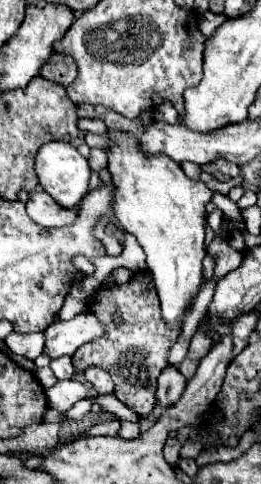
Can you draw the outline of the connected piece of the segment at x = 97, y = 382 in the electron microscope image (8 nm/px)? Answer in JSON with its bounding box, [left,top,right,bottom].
[84,368,114,394]

